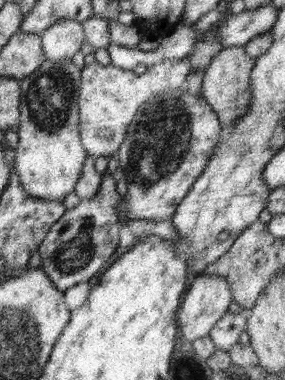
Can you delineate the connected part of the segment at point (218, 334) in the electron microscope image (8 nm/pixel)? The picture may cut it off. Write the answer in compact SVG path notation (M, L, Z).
M249 310L241 313L224 313L220 320L210 329L209 337L217 349L228 352L231 346L239 341L240 335L247 330Z

